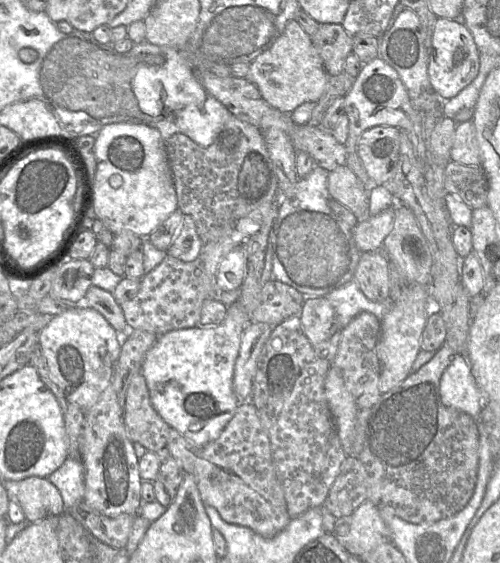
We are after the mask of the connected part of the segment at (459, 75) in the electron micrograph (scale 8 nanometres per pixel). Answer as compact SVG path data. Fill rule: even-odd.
M437 18L431 35L427 72L432 89L444 102L456 96L475 79L479 71L479 56L473 36L465 24L453 19Z

